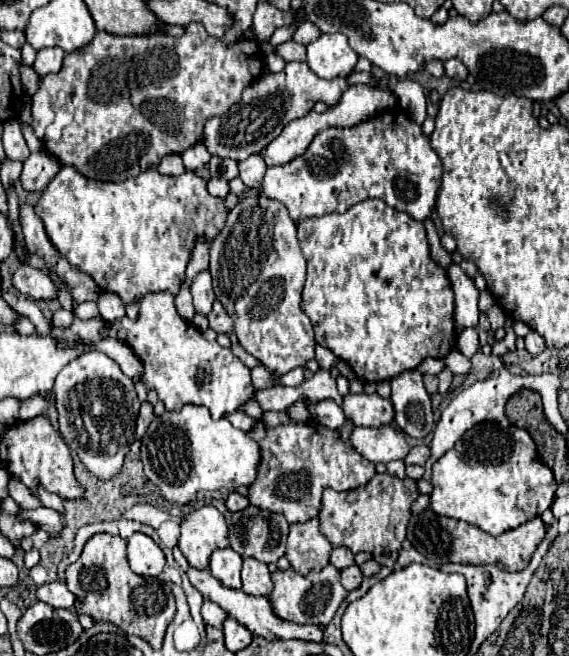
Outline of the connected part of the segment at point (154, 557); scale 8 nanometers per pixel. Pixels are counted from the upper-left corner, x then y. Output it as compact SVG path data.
M136 532L128 540L128 564L136 574L148 578L148 576L158 576L162 572L166 558L150 536Z

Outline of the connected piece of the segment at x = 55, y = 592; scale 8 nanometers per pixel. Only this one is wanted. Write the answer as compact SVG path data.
M60 580L38 586L36 598L42 600L42 602L46 602L52 608L74 610L74 594L66 588L66 582L60 582Z

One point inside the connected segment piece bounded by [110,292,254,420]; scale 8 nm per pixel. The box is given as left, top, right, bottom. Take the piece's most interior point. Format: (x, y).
(182, 367)

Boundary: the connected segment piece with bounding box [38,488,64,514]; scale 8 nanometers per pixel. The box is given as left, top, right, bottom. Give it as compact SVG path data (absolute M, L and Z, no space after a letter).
M38 490L38 498L40 498L40 502L46 506L46 508L52 508L52 510L56 510L56 512L64 512L64 502L62 502L62 498L60 496L56 496L56 494L50 494L50 492L46 492L46 490Z

